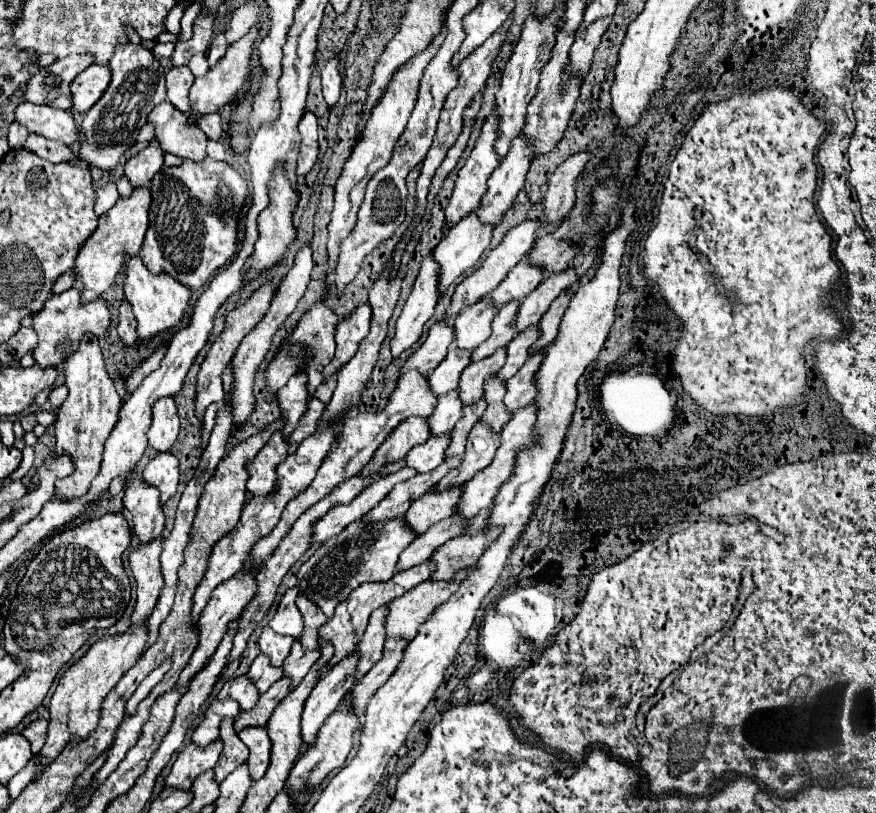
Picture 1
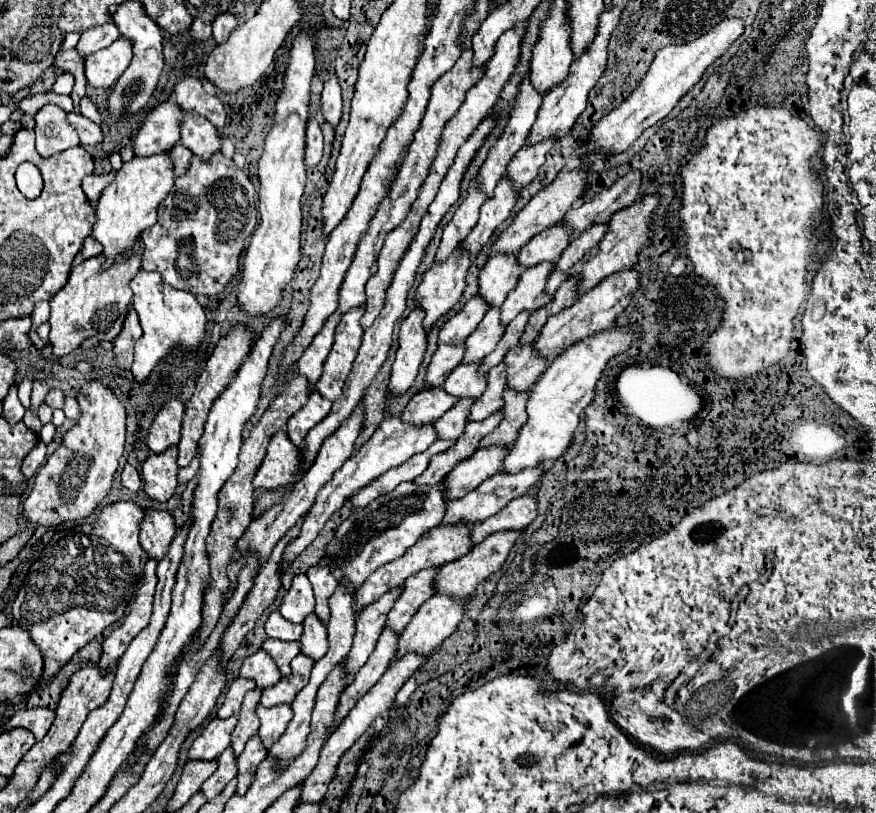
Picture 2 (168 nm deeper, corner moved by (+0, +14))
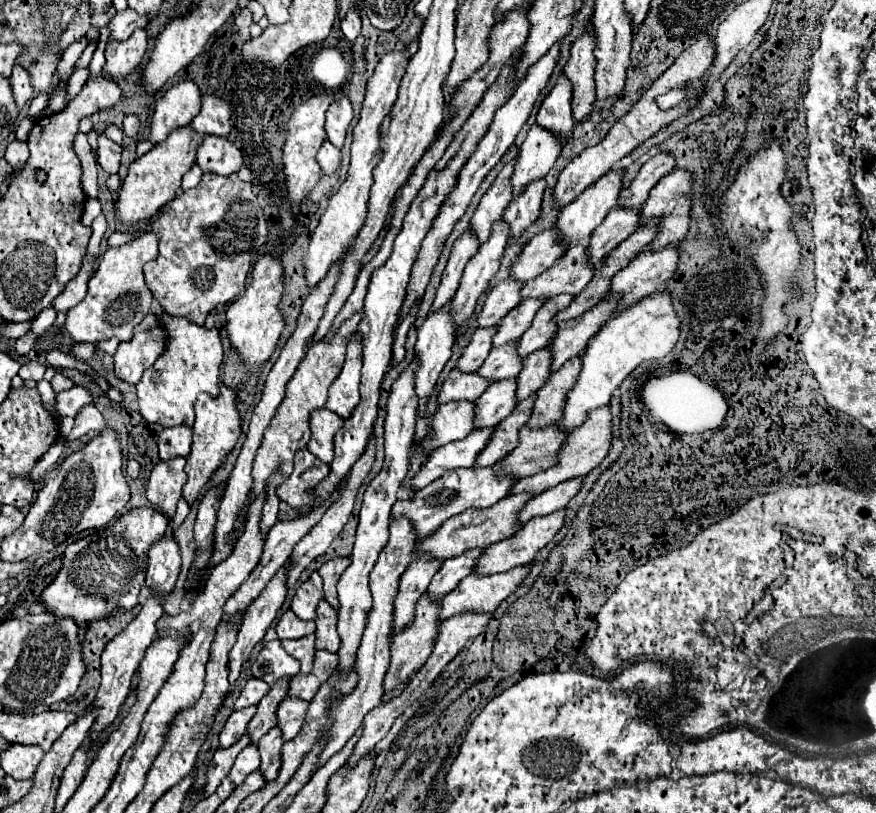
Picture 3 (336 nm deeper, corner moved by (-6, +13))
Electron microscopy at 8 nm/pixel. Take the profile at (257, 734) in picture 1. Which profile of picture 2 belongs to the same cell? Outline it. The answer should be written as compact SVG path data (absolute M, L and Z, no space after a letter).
M280 704L280 706L272 706L272 708L258 706L256 714L258 714L258 720L260 720L258 736L262 738L262 744L266 748L270 748L282 736L282 732L286 730L286 726L292 718L290 704Z

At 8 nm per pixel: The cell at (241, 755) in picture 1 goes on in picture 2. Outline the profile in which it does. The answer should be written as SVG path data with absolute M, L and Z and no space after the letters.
M254 688L254 690L246 692L246 698L242 700L242 708L238 712L238 724L232 732L232 750L234 750L234 754L240 754L244 750L244 744L248 742L248 738L252 738L258 732L260 722L258 722L254 710L258 706L260 694L262 694L262 690Z

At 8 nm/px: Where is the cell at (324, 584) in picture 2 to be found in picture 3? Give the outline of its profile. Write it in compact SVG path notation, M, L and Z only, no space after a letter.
M336 557L336 559L326 561L326 563L318 569L318 573L320 573L322 579L324 579L324 599L326 599L334 609L338 609L336 583L338 583L342 571L346 571L348 565L350 565L350 559L348 559L348 557Z

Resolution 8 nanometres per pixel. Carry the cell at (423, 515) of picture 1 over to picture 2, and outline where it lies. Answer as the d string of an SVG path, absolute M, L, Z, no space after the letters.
M506 446L478 448L474 456L458 462L450 474L440 482L446 500L462 498L464 494L478 488L486 478L494 476L502 468L502 458L506 456Z

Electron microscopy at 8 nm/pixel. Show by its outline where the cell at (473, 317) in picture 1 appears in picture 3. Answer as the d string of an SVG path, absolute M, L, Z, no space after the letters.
M556 229L544 231L536 235L520 253L518 261L512 265L512 277L518 281L530 281L536 279L542 271L552 267L558 259L558 255L564 255L568 247L560 247L556 243Z

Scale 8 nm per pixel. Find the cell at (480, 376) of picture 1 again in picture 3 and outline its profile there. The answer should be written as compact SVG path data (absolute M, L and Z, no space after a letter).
M556 295L536 313L532 327L518 339L520 355L530 355L532 351L544 349L548 345L548 339L552 339L552 331L556 331L558 327L554 317L558 315L558 311L564 311L564 307L568 307L572 299L572 295Z

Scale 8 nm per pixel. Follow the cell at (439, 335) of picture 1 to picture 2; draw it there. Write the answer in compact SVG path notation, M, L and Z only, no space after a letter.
M472 296L462 310L454 312L438 332L438 344L462 344L468 338L490 306L480 296Z

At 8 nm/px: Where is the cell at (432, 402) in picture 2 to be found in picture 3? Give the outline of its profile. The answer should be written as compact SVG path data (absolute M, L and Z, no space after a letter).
M452 369L452 373L448 375L442 391L440 391L440 405L442 403L450 403L450 401L460 401L460 399L468 399L468 401L476 401L486 389L488 385L492 385L492 379L484 379L476 373L460 373L460 369Z

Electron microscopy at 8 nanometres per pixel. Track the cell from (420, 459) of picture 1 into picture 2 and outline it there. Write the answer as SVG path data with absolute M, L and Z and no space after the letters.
M464 398L458 400L446 414L442 414L436 422L434 422L434 430L438 440L458 440L458 436L462 434L464 426L466 426L466 418L470 412L474 400Z

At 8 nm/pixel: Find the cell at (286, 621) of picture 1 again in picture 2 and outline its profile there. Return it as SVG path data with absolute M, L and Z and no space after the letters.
M296 574L292 578L292 586L282 598L280 614L288 622L302 622L308 614L314 612L314 594L306 574Z

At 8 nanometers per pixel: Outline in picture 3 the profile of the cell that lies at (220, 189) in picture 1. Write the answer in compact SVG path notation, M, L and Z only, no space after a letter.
M204 173L202 183L196 189L180 191L178 197L168 203L168 211L154 219L152 231L160 235L160 255L144 265L148 289L152 291L164 313L172 317L186 317L188 321L202 325L210 311L232 301L244 291L246 277L256 259L256 253L266 243L268 223L256 195L252 193L252 187L240 181L238 175L220 177Z

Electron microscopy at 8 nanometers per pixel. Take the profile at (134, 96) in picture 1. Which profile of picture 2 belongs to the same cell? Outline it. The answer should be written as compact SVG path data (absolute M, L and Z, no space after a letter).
M124 2L120 4L120 8L116 10L116 14L112 16L114 24L118 26L120 36L130 38L132 42L132 62L130 66L122 72L122 76L114 82L108 100L106 100L106 110L108 114L120 124L124 120L134 118L136 114L140 114L150 96L156 90L162 66L164 66L164 54L162 54L162 36L160 36L160 28L146 16L146 12L142 10L142 6L138 2Z

